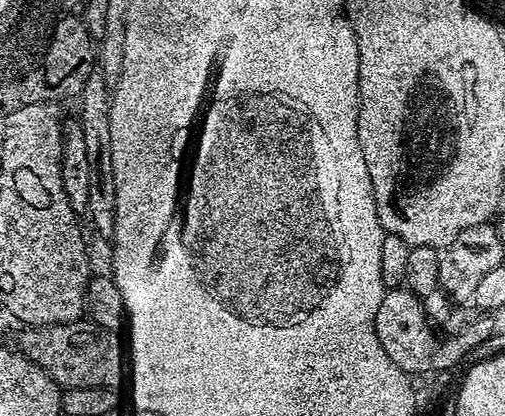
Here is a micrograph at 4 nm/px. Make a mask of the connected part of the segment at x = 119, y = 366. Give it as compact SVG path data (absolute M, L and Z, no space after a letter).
M75 319L23 328L20 351L32 359L59 386L72 389L108 389L123 384L128 369L124 341L113 329L94 324L93 320Z

